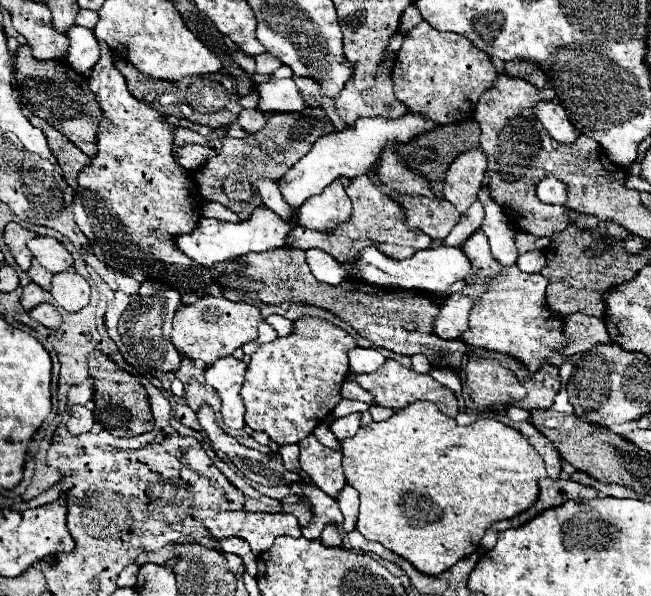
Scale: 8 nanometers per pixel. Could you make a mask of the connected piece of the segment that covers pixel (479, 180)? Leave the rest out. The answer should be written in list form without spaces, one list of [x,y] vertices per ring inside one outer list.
[[[481,150],[463,152],[449,166],[443,194],[449,202],[455,204],[459,212],[465,212],[465,208],[469,208],[473,200],[477,200],[477,192],[483,184],[485,168],[487,168],[487,156]]]

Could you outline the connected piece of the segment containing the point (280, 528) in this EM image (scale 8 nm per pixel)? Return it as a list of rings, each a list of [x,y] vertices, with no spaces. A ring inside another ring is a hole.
[[[225,510],[219,512],[215,518],[207,518],[203,526],[217,538],[229,538],[237,536],[245,542],[249,542],[253,554],[261,554],[273,546],[273,540],[277,536],[291,536],[299,538],[301,536],[301,526],[293,514],[277,512],[235,512],[235,510]]]

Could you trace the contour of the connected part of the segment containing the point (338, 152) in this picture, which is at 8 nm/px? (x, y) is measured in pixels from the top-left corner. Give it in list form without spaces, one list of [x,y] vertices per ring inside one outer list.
[[[405,114],[397,120],[389,118],[361,118],[357,120],[355,128],[347,128],[343,132],[333,132],[329,136],[323,136],[313,144],[313,148],[283,176],[280,180],[281,194],[285,202],[297,210],[309,196],[321,194],[325,186],[329,186],[333,180],[345,176],[345,178],[355,178],[361,174],[367,174],[373,160],[377,160],[381,148],[389,140],[401,140],[409,142],[411,138],[435,130],[437,124],[415,114]]]

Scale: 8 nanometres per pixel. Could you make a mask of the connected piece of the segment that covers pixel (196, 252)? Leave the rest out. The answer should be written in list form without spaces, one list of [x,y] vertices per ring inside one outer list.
[[[259,206],[249,220],[239,222],[239,224],[221,222],[215,218],[201,218],[191,234],[175,236],[175,244],[195,264],[199,264],[203,268],[211,268],[217,262],[245,256],[249,252],[265,252],[265,250],[281,248],[281,246],[285,246],[285,236],[291,232],[291,228],[293,228],[293,224],[283,222],[275,212],[271,212],[265,206]]]

